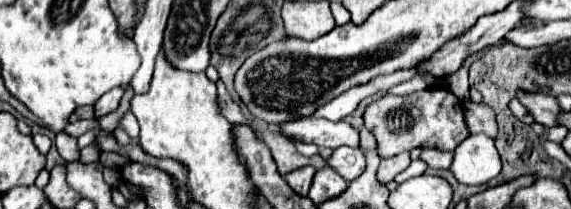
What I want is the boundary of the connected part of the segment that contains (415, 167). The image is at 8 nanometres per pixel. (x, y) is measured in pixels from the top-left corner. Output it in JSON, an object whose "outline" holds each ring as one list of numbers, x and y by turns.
{"outline":[[416,159,416,161,412,161,412,163,408,165,408,169,404,169,402,173,398,173,398,175,394,177,394,181,396,181,396,183,402,183,402,181,406,181,406,179,410,179,410,177,416,177,416,175,424,173,424,171,426,171,424,161]]}

